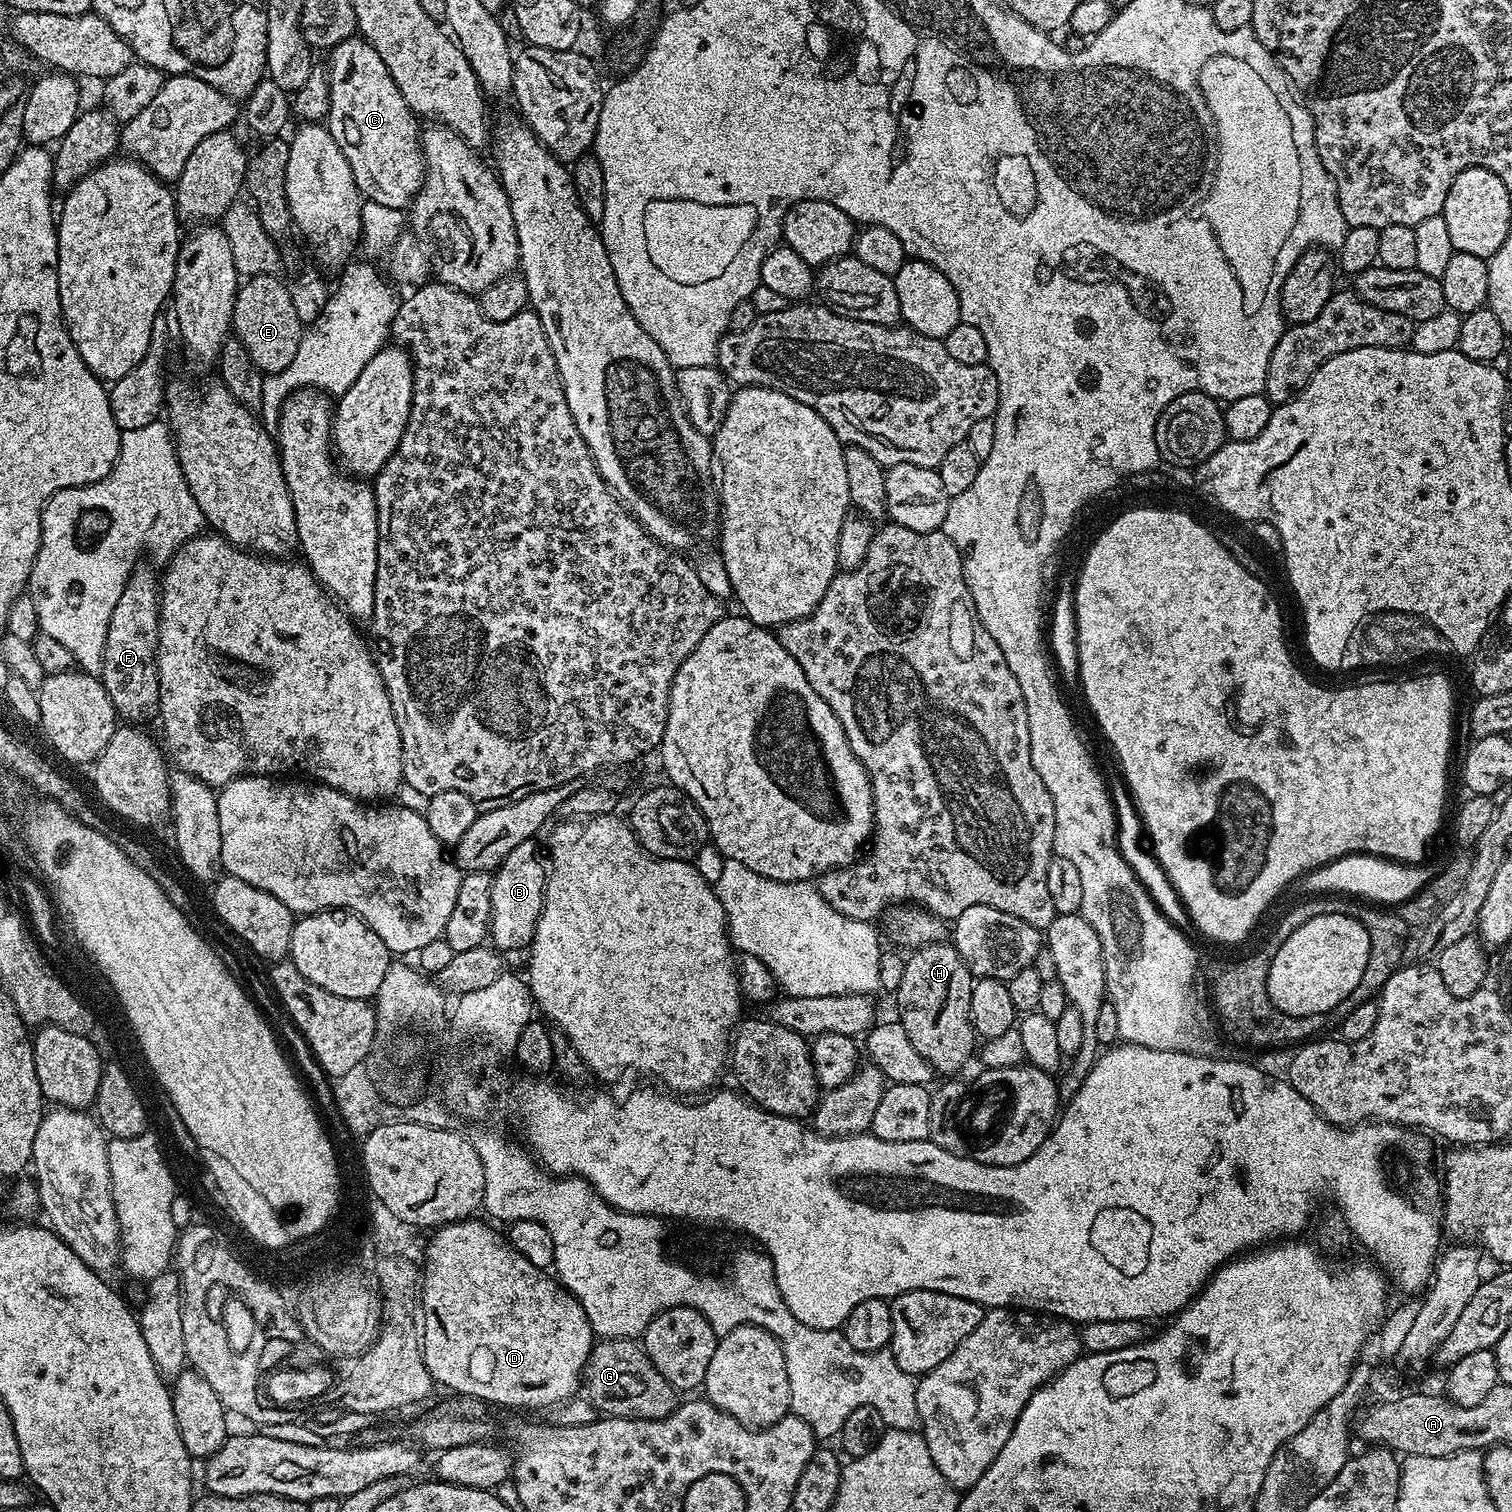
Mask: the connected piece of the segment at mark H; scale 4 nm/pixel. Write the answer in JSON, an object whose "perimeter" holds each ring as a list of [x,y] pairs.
{"perimeter":[[[937,942],[934,944],[921,944],[915,949],[916,952],[911,957],[910,955],[905,959],[904,969],[902,970],[902,983],[899,984],[898,990],[894,993],[894,1000],[900,1003],[900,1016],[898,1016],[898,1023],[906,1030],[906,1038],[910,1038],[910,1043],[914,1046],[914,1050],[918,1050],[918,1054],[922,1054],[922,1058],[926,1058],[926,1062],[930,1062],[933,1073],[940,1074],[940,1072],[948,1072],[944,1074],[956,1074],[960,1067],[967,1062],[968,1059],[973,1059],[974,1053],[978,1048],[978,1037],[972,1019],[970,1018],[970,994],[972,993],[972,985],[974,977],[972,971],[964,965],[962,958],[958,954],[958,950],[950,942]]]}

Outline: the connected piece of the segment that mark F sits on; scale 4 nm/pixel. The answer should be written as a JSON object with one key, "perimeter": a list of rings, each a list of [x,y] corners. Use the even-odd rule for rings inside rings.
{"perimeter":[[[137,566],[128,575],[128,581],[114,606],[114,614],[110,614],[110,626],[106,630],[106,650],[102,654],[102,670],[98,673],[98,679],[103,684],[106,694],[110,694],[110,702],[117,717],[132,726],[143,725],[143,720],[148,720],[151,716],[153,719],[160,706],[160,683],[156,674],[156,639],[159,629],[157,573]]]}

